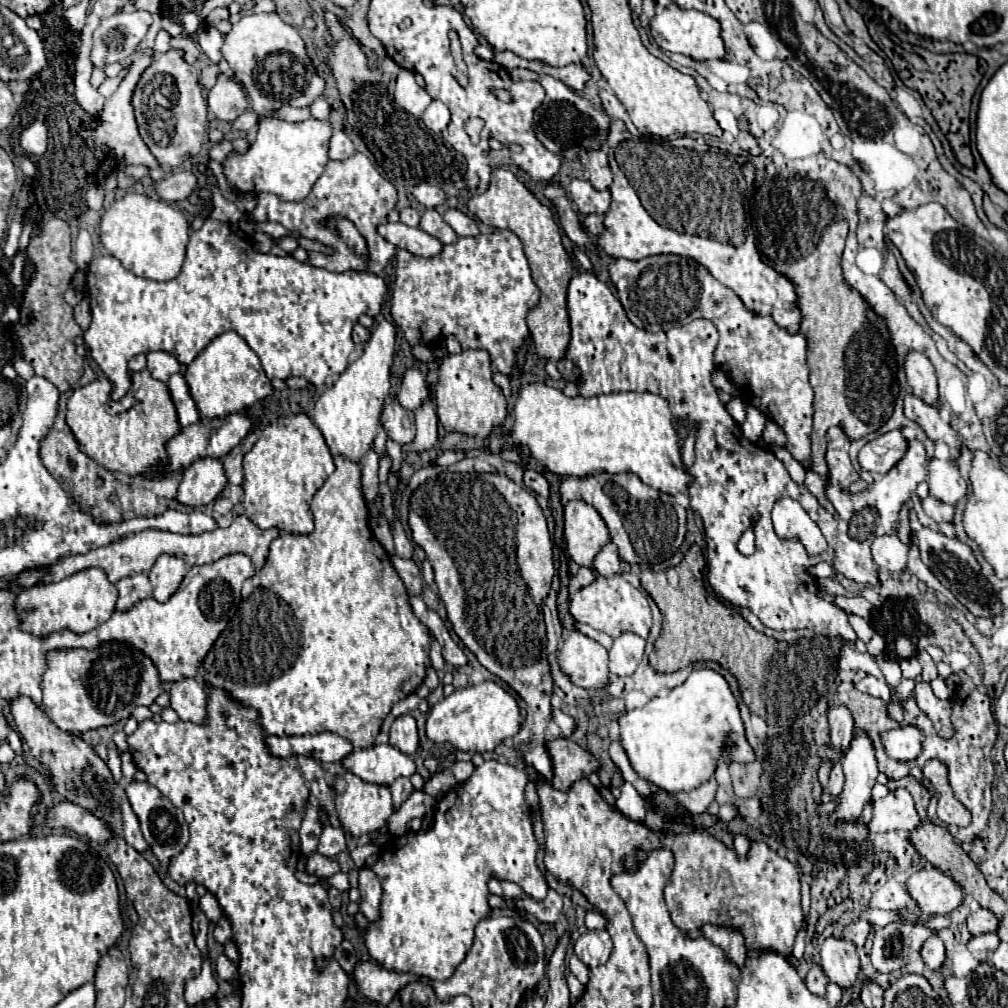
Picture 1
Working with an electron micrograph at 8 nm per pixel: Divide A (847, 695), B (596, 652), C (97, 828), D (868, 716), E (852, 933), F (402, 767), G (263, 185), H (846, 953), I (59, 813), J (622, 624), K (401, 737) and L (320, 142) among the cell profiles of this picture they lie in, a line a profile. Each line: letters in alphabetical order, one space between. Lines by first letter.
A D
B
C I
E
F
G L
H
J
K

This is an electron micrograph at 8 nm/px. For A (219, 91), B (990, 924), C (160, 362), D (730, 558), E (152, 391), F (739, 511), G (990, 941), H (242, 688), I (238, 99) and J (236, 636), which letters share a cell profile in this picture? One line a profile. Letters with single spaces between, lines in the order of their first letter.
A I
B
C
D F
E
G
H J

